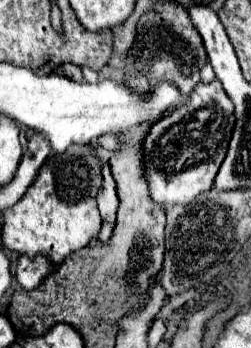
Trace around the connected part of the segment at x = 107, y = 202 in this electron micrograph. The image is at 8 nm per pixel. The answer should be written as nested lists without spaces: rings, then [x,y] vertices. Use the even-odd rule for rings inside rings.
[[[100,161],[102,165],[102,189],[98,191],[98,211],[102,215],[102,231],[98,235],[98,239],[102,243],[106,243],[112,235],[112,229],[116,225],[116,209],[120,205],[118,201],[118,193],[116,193],[116,183],[114,183],[114,177],[112,177],[112,171],[108,169],[108,161]]]

